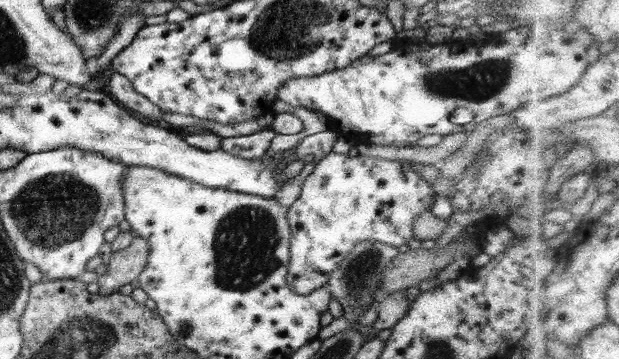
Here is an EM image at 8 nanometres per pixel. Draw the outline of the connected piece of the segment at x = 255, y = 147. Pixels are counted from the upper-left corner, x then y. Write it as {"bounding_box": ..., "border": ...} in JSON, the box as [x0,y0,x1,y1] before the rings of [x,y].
{"bounding_box":[221,129,277,159],"border":[[[264,129],[250,135],[221,138],[221,149],[244,159],[261,159],[277,132]]]}

